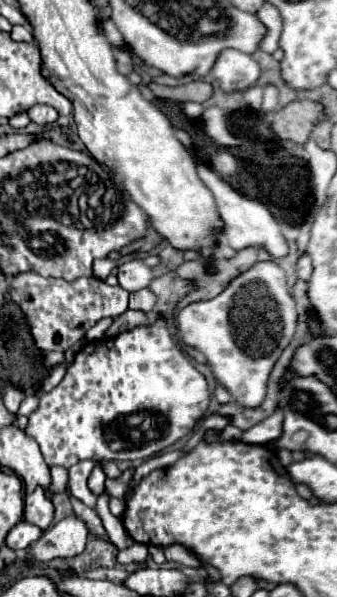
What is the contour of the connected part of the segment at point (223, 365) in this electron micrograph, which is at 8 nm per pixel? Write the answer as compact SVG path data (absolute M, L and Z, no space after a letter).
M257 262L251 270L237 276L219 296L211 300L199 300L177 314L177 328L181 334L181 340L199 352L207 356L207 362L211 370L215 372L215 378L221 386L225 386L231 392L231 398L245 406L245 408L259 408L265 390L269 374L281 356L281 352L289 346L293 334L295 334L295 322L297 322L297 310L295 302L287 290L285 284L285 272L275 262Z

